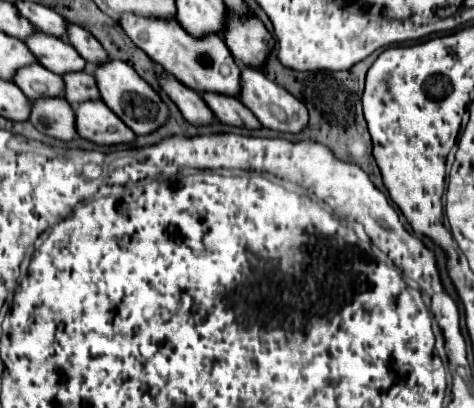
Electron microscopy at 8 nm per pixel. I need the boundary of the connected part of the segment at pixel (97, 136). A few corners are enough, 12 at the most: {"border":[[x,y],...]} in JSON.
{"border":[[102,102],[76,106],[78,134],[100,146],[136,134]]}

